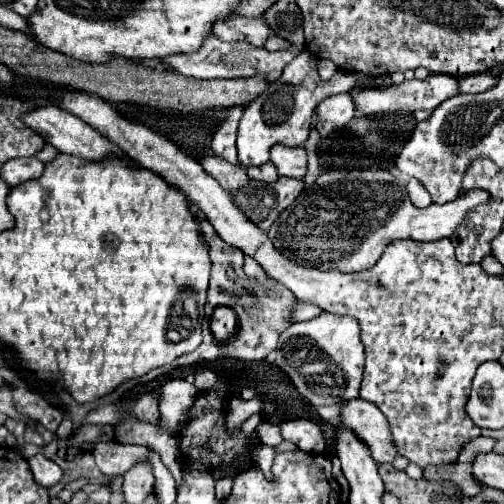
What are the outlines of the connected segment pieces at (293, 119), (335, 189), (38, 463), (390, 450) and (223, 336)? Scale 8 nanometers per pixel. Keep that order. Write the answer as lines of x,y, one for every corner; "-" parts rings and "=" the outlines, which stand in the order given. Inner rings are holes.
303,50
295,60
291,60
283,74
267,86
263,96
257,96
251,104
243,108
243,116
239,122
237,134
237,150
241,164
259,166
269,160
269,148
277,142
285,146
301,146
311,130
311,120
317,104
331,94
347,92
349,88
359,86
359,78
355,72
339,70
331,80
323,82
317,74
317,58
=
363,170
363,174
347,176
341,172
327,172
281,212
269,228
269,240
275,246
291,246
291,256
297,256
297,262
321,262
319,268
325,270
359,272
371,268
393,240
413,238
431,242
449,238
473,208
487,202
489,194
481,188
473,188
449,204
415,208
405,186
395,182
393,174
387,170
=
35,454
35,456
31,456
27,462
29,462
29,466
31,466
31,472
33,472
35,482
41,484
43,488
51,488
51,486
55,486
55,484
61,482
61,478
63,478
61,466
55,464
53,460
49,460
47,456
=
355,398
349,400
339,418
347,428
351,428
373,452
373,458
381,462
393,462
397,456
397,446
393,444
393,436
389,434
389,422
383,412
369,404
367,400
=
227,306
215,308
211,316
211,332
217,342
227,342
237,334
237,318

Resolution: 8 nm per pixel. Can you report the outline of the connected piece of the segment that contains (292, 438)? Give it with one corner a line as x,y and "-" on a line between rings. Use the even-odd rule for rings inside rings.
297,418
297,420
287,420
281,424
281,434
285,440
297,444
305,452
321,454
325,450
325,440
319,430
319,426
311,420

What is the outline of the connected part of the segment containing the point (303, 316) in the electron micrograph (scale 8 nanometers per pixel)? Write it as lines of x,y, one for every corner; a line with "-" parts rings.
299,304
297,306
297,310
295,310
295,314
293,314
293,322
297,322
297,320
309,320
309,318
313,318
313,316
317,316
321,310
317,308
317,306
309,306
309,304

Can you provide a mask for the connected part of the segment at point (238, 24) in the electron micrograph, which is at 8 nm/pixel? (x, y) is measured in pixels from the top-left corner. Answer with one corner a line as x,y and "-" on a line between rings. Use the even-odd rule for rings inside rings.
231,16
223,22
215,22
213,36
227,42
249,42
253,46
265,46
267,38
273,34
265,16

